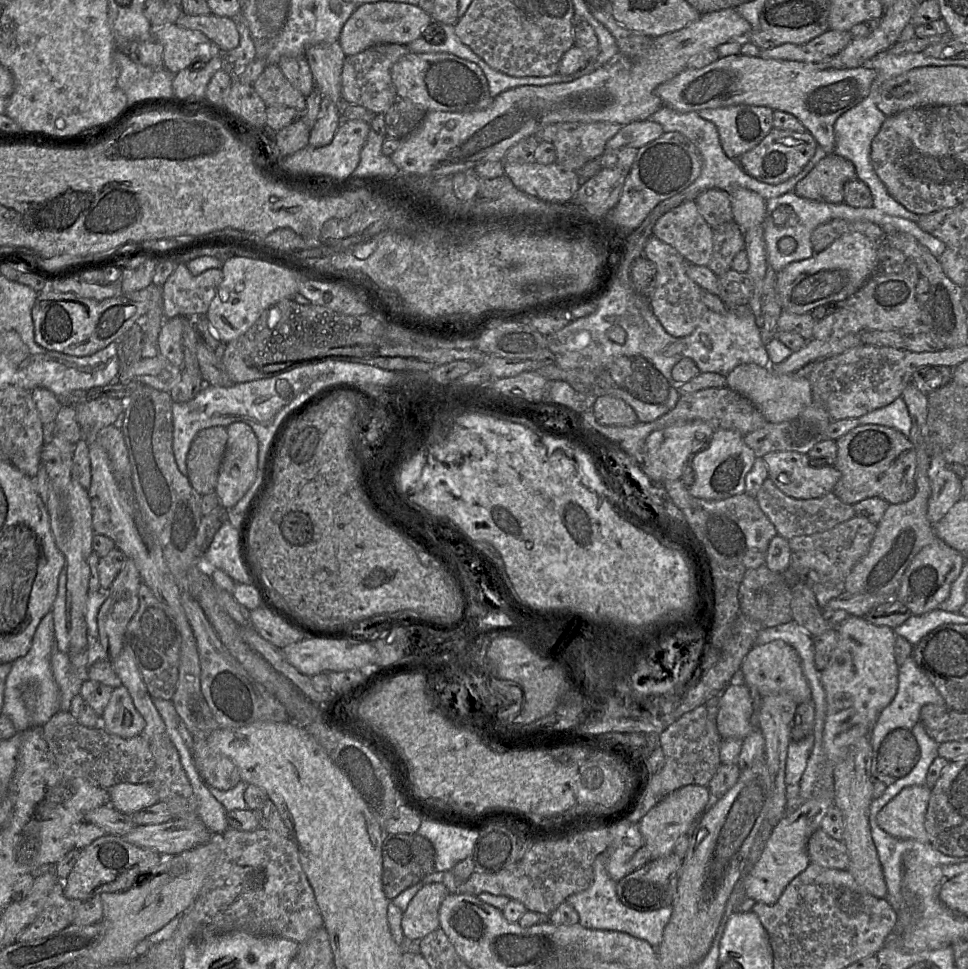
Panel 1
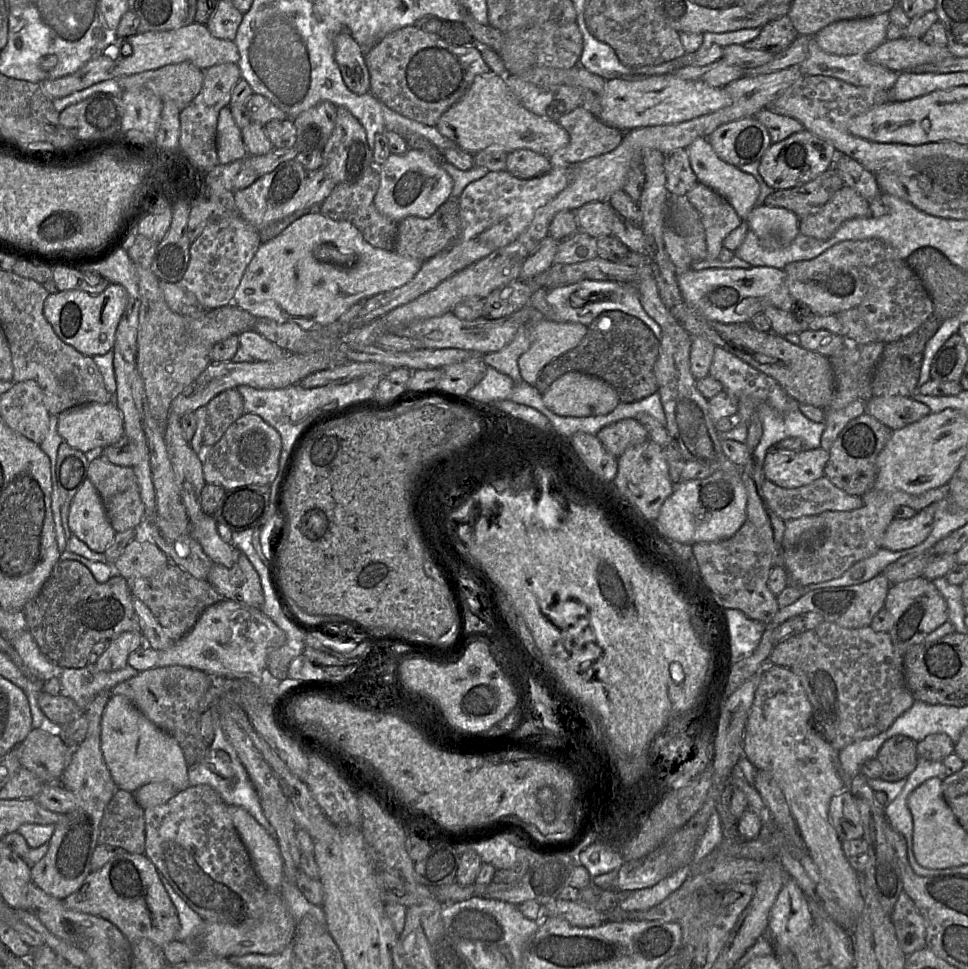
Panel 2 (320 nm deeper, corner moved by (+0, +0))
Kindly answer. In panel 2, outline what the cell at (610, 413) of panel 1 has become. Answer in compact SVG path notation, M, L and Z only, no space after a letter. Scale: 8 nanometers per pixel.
M635 418L607 425L596 434L596 437L616 457L622 455L630 446L649 440L646 429Z

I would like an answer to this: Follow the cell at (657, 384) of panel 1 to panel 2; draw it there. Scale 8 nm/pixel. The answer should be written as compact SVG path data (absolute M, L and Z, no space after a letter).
M606 311L587 326L586 335L575 348L555 358L542 369L533 386L543 395L565 373L582 372L608 382L616 390L620 402L636 402L658 391L654 364L659 349L660 341L640 319L622 311Z

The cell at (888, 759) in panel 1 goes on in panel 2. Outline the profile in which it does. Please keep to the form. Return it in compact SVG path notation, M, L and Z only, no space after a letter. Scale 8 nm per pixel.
M895 735L882 744L876 759L882 766L880 779L906 780L917 766L917 743L907 736Z

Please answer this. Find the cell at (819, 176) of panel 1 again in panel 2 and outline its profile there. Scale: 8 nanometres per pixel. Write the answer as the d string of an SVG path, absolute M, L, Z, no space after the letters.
M844 185L820 210L799 220L800 233L827 240L843 222L869 216L869 203L857 191Z

